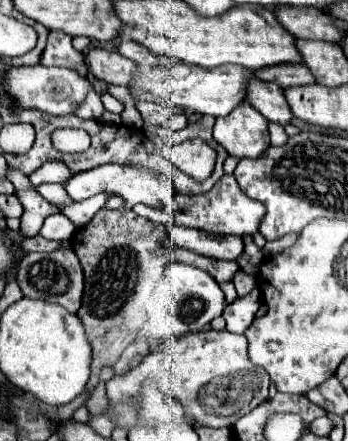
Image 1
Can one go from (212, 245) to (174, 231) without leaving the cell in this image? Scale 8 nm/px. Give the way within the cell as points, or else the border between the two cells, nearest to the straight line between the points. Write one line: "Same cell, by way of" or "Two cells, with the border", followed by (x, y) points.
Same cell, by way of (209, 244)

